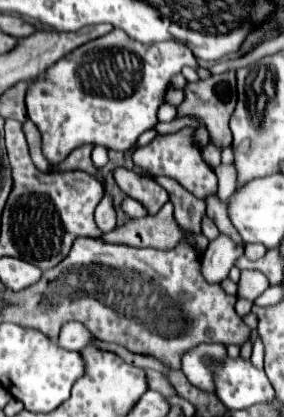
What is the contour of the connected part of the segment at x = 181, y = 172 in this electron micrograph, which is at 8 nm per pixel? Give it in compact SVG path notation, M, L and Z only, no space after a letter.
M182 129L174 135L158 135L152 143L148 143L146 147L138 147L134 153L134 163L148 169L152 175L168 175L168 177L176 177L176 181L188 189L190 193L194 193L196 197L204 199L206 195L210 195L212 191L216 191L216 175L214 171L202 161L200 157L200 149L192 143L192 129Z

